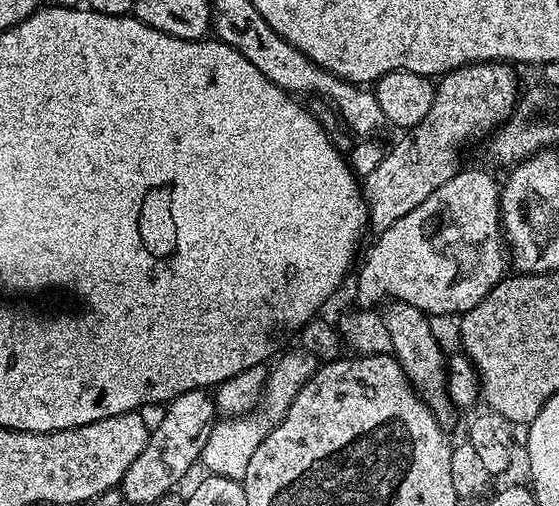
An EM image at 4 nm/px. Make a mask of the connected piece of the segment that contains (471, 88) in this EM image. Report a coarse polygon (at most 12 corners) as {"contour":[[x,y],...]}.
{"contour":[[513,65],[437,79],[428,114],[361,179],[387,230],[463,169],[462,145],[509,118]]}

